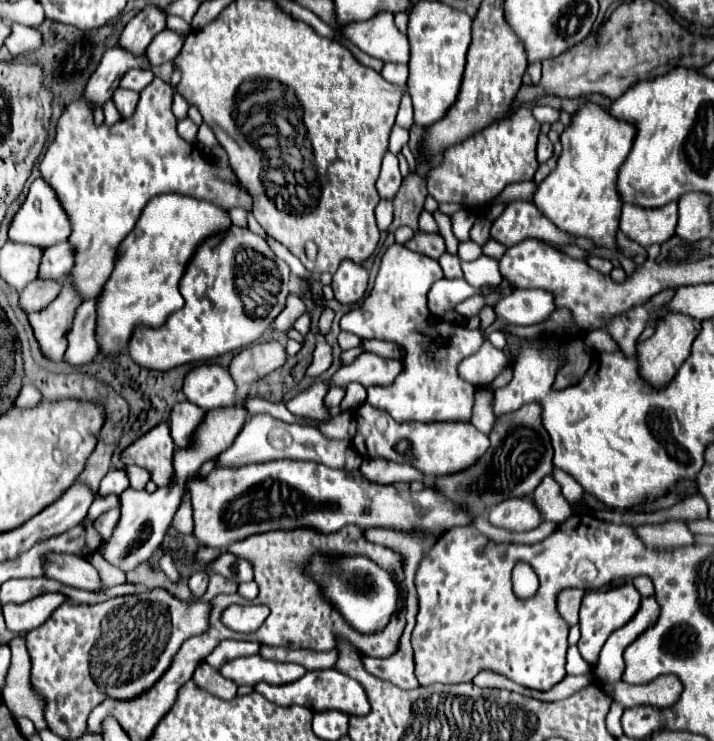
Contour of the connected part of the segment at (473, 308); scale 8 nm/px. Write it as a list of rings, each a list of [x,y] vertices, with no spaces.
[[[481,295],[467,298],[456,306],[455,311],[464,317],[477,315],[484,306],[484,300],[485,297]]]

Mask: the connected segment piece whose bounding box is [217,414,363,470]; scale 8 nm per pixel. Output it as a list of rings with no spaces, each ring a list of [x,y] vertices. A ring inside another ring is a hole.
[[[257,414],[251,416],[241,432],[237,434],[235,442],[227,452],[219,454],[217,466],[241,466],[251,462],[267,462],[267,460],[279,460],[279,458],[291,458],[291,460],[311,460],[319,462],[331,468],[347,468],[355,470],[361,466],[363,458],[355,452],[351,440],[333,440],[321,434],[313,426],[301,426],[301,424],[285,424],[281,420],[271,418],[269,414]]]

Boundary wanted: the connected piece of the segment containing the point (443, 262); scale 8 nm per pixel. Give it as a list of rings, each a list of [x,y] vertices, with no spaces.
[[[443,254],[439,258],[439,266],[443,270],[445,278],[463,278],[463,270],[461,270],[461,260],[459,256],[451,256],[451,254]]]

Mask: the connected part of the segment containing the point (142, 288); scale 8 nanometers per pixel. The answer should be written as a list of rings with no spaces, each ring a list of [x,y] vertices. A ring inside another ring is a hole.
[[[167,194],[149,200],[141,212],[137,228],[121,242],[115,270],[103,288],[103,296],[99,298],[99,348],[105,354],[117,354],[119,344],[129,340],[137,324],[165,324],[165,320],[183,306],[179,280],[195,248],[209,236],[227,232],[227,228],[231,228],[229,212],[215,208],[215,204],[207,204],[205,200],[179,194]]]

